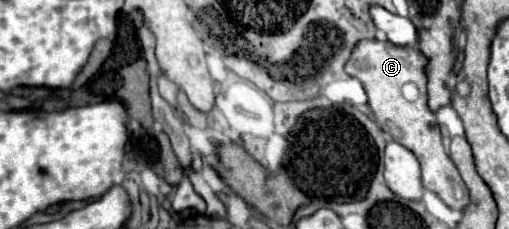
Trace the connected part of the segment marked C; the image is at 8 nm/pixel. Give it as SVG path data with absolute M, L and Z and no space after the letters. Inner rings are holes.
M363 39L353 47L345 71L351 77L357 77L365 87L369 107L381 129L419 159L423 185L437 193L449 207L461 211L463 207L467 207L469 195L467 187L463 187L463 179L459 179L459 171L455 171L451 157L447 155L441 143L439 125L435 121L433 111L427 105L425 65L427 59L421 55L417 47L399 47L389 41ZM409 89L415 89L415 93L409 93Z

